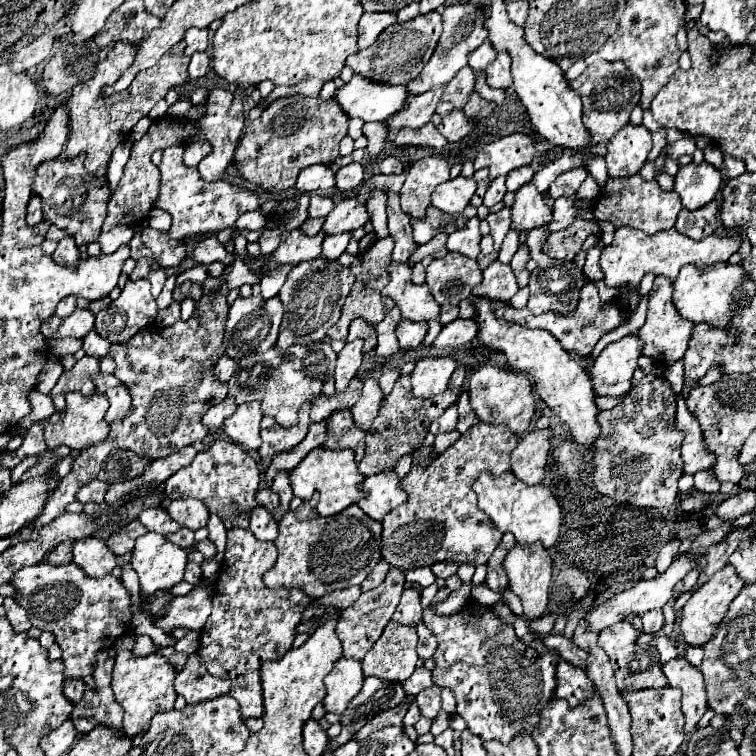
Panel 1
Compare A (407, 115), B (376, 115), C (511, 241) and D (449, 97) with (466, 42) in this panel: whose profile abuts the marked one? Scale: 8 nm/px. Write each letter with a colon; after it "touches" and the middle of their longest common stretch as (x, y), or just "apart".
A: touches (428, 89)
B: touches (407, 90)
C: apart
D: touches (455, 75)

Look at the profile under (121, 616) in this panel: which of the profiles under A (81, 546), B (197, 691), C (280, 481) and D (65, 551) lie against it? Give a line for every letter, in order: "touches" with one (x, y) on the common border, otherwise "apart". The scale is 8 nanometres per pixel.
A: touches (88, 575)
B: apart
C: apart
D: touches (59, 564)

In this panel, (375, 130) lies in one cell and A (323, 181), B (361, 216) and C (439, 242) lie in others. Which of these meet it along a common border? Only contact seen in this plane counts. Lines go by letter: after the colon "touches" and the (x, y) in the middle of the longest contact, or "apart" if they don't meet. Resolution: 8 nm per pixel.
A: apart
B: apart
C: apart

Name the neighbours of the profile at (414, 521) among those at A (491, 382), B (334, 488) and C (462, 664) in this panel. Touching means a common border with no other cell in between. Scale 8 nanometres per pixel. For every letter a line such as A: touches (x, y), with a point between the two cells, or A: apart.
A: touches (503, 425)
B: apart
C: apart

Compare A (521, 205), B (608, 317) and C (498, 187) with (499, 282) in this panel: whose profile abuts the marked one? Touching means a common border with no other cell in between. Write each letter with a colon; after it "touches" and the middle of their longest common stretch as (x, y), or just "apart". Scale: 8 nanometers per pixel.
A: apart
B: touches (501, 300)
C: apart

